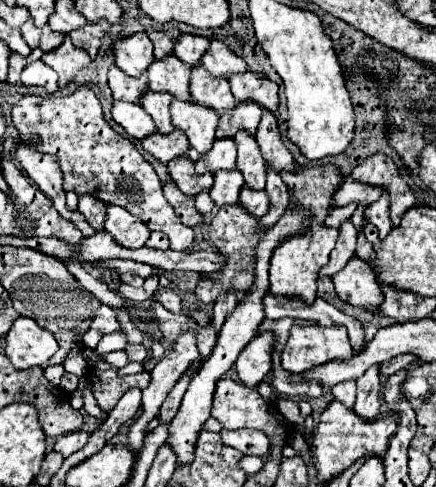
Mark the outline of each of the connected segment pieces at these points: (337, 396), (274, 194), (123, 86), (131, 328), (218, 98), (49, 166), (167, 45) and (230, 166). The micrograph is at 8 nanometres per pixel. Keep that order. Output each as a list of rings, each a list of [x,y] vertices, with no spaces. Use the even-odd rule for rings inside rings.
[[[348,380],[348,382],[342,382],[342,384],[334,386],[334,388],[332,388],[332,396],[334,396],[334,400],[342,402],[346,408],[354,408],[356,382],[354,382],[354,380]]]
[[[268,168],[268,182],[266,182],[264,190],[270,196],[270,208],[268,208],[268,214],[262,216],[262,222],[270,228],[270,226],[274,226],[278,222],[278,218],[286,210],[286,206],[290,202],[290,192],[288,192],[286,184],[282,182],[282,178],[270,168]]]
[[[112,66],[110,72],[108,72],[108,78],[110,78],[108,84],[110,84],[114,100],[126,100],[126,102],[136,102],[138,104],[140,98],[142,98],[142,92],[148,90],[146,74],[142,74],[140,78],[130,78],[122,70]]]
[[[118,312],[118,322],[128,334],[127,342],[130,344],[140,344],[143,341],[143,333],[135,326],[134,322],[128,318],[126,312]]]
[[[202,66],[192,68],[192,82],[190,82],[190,92],[192,92],[192,102],[202,104],[206,108],[214,108],[218,116],[226,110],[236,108],[236,100],[230,92],[228,80],[218,80],[210,76]]]
[[[18,144],[16,160],[20,162],[20,166],[28,174],[28,178],[32,182],[36,182],[36,186],[54,202],[54,208],[58,210],[58,214],[64,220],[70,220],[82,232],[84,238],[94,236],[94,228],[84,220],[84,216],[80,212],[70,212],[66,208],[66,200],[64,200],[66,194],[62,190],[62,172],[58,168],[56,156],[40,154],[28,144]]]
[[[170,30],[170,32],[150,32],[150,40],[154,42],[154,56],[156,60],[162,60],[166,56],[172,56],[174,52],[174,40],[172,40],[172,32],[176,34],[176,30]]]
[[[232,138],[216,140],[212,150],[202,156],[196,164],[198,174],[216,174],[218,170],[234,170],[236,168],[236,144]]]

